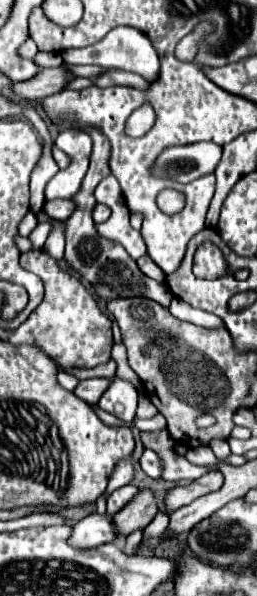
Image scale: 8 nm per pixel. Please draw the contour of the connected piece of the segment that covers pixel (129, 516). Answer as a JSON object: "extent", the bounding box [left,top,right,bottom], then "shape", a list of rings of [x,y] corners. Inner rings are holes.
{"extent":[113,489,157,537],"shape":[[[139,489],[139,493],[119,513],[113,515],[113,523],[117,523],[117,531],[121,531],[125,537],[135,531],[135,527],[147,527],[157,511],[155,493],[151,489]]]}

